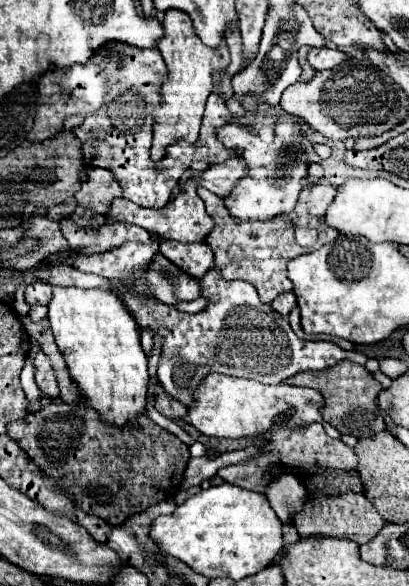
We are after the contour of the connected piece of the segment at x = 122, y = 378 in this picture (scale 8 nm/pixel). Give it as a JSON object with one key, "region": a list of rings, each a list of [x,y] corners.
{"region":[[[54,288],[54,298],[48,304],[48,320],[70,378],[78,384],[82,404],[96,408],[100,418],[110,426],[136,426],[136,418],[146,414],[146,386],[150,376],[138,326],[124,304],[108,290]]]}

